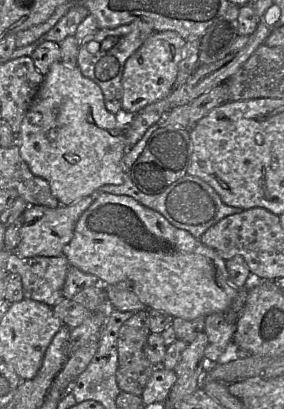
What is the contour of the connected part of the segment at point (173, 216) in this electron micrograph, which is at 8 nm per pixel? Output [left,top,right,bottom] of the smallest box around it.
[97,122,244,239]

